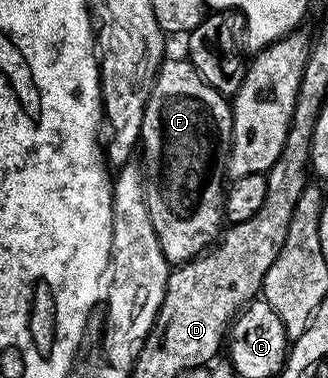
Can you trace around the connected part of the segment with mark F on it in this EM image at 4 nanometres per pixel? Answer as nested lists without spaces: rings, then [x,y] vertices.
[[[170,57],[163,62],[144,109],[140,155],[142,151],[148,217],[152,217],[152,229],[156,229],[164,257],[172,265],[191,263],[202,252],[209,251],[224,230],[228,186],[226,161],[230,157],[233,112],[231,100],[212,89],[189,58]]]

